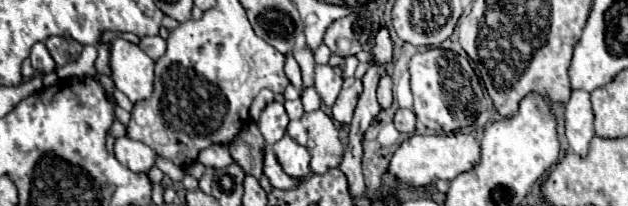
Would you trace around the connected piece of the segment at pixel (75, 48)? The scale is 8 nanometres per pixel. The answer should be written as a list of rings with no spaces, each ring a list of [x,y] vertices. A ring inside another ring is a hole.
[[[51,36],[51,38],[45,40],[45,46],[51,52],[57,66],[65,66],[69,62],[79,60],[81,50],[83,50],[83,46],[77,40],[65,38],[65,36]]]

